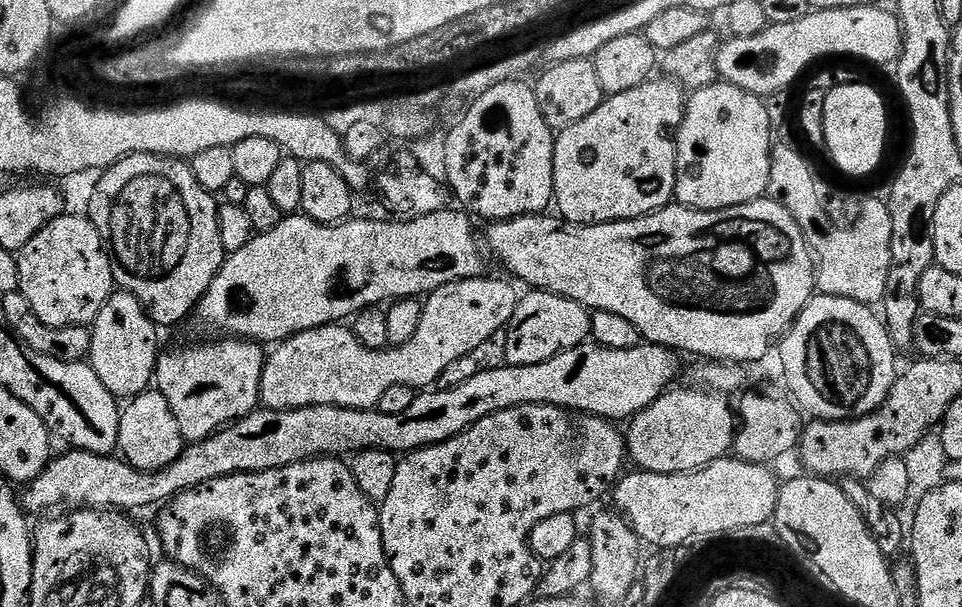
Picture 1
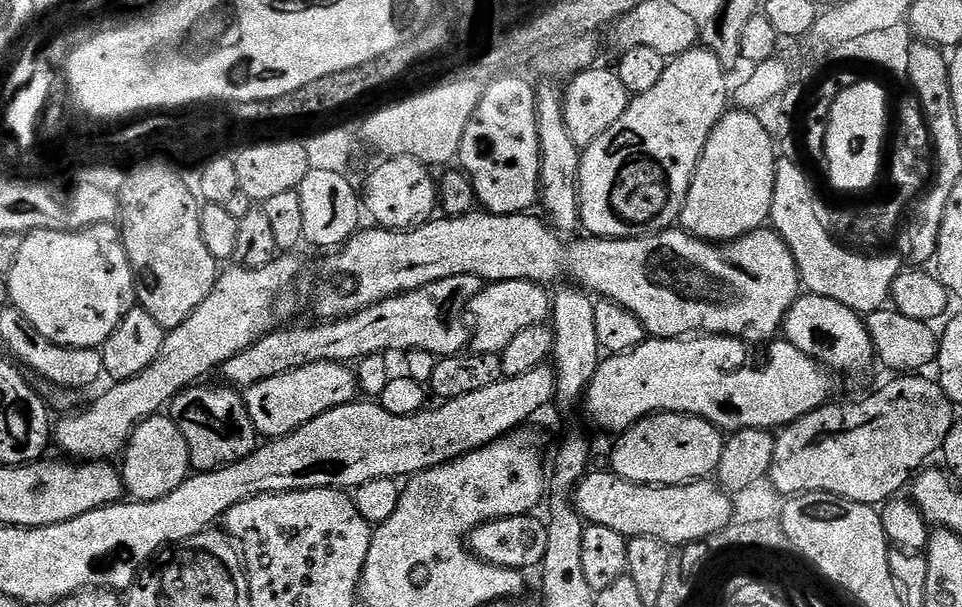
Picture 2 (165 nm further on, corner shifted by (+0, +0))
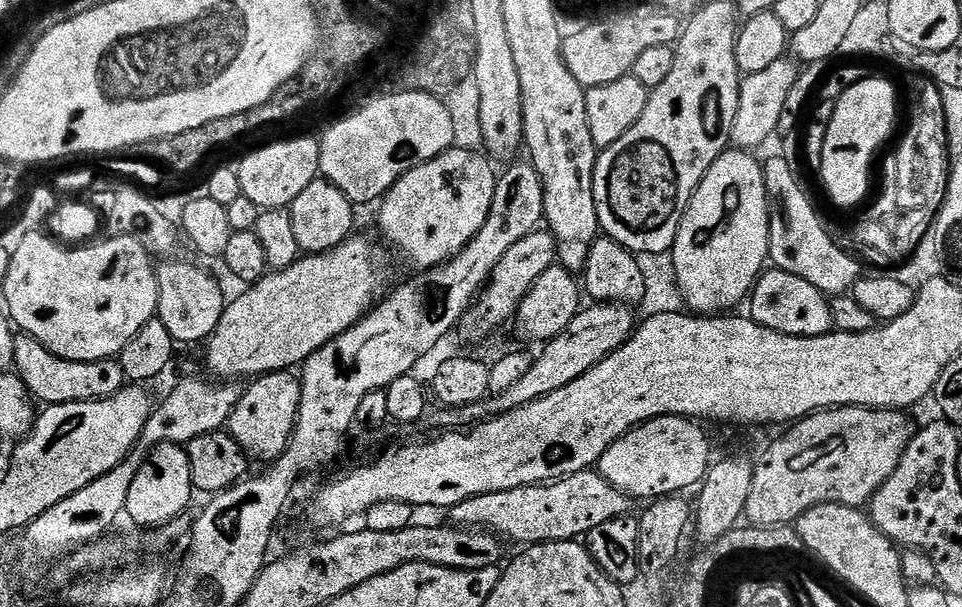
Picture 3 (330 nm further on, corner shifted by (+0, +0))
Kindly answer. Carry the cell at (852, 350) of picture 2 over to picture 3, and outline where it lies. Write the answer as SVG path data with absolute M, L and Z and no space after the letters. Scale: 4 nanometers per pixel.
M773 267L765 271L752 290L750 318L770 330L778 330L791 336L824 336L833 331L832 305L829 297L819 292L810 282L794 274Z

